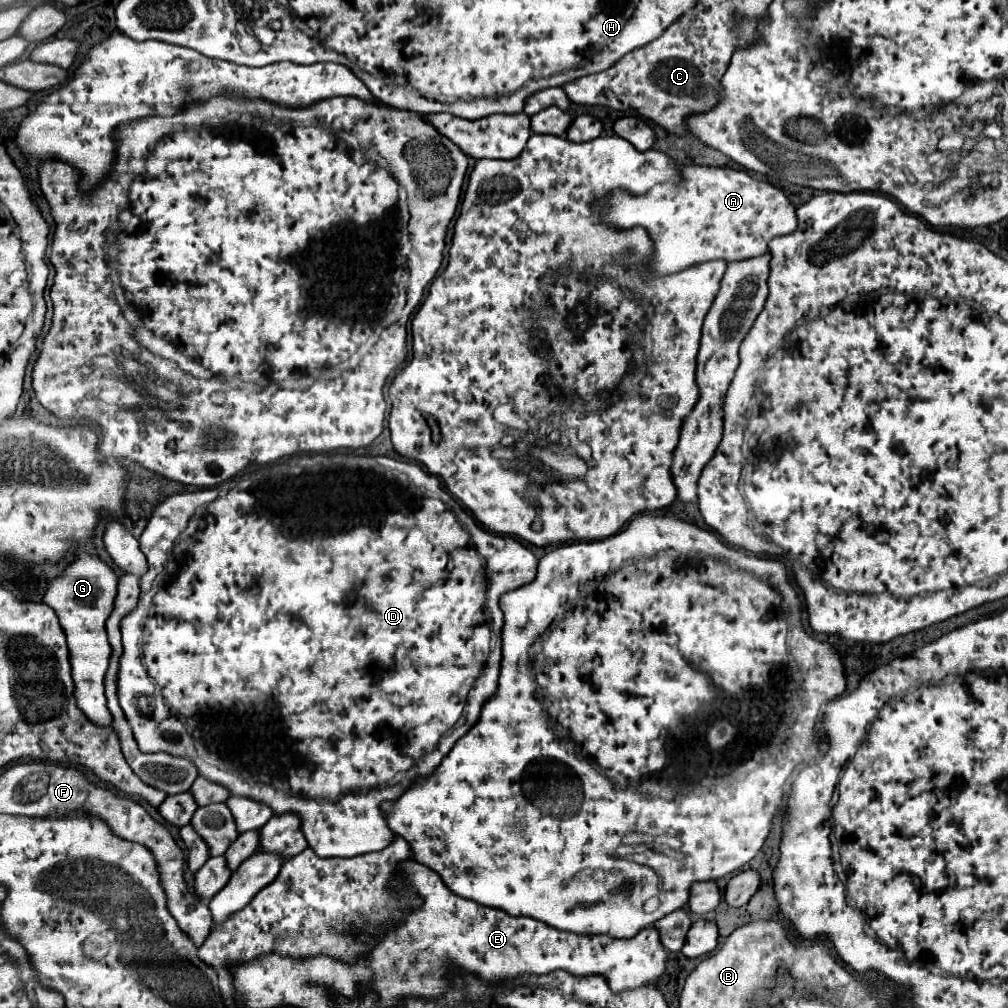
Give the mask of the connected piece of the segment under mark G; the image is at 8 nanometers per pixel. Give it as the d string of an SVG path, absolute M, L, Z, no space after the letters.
M77 552L77 558L65 568L57 578L47 580L43 602L55 610L61 628L67 636L69 658L75 680L75 700L77 708L97 726L111 726L109 710L105 708L105 668L109 666L111 646L105 634L105 620L113 610L113 600L117 596L117 576L99 556Z

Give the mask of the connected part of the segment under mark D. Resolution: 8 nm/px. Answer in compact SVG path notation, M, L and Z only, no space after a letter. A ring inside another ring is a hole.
M313 454L313 456L297 456L297 458L293 456L293 458L285 460L283 464L257 466L257 470L251 470L247 476L249 476L249 478L245 478L245 474L243 474L239 480L237 480L237 478L231 478L229 482L225 482L225 484L221 484L221 486L207 488L210 490L197 490L195 492L173 494L173 496L165 498L161 504L155 506L155 510L153 510L153 514L151 514L151 518L149 518L149 522L147 522L147 526L145 526L145 530L143 530L143 534L141 534L141 538L139 538L141 552L145 554L147 566L149 566L147 572L145 572L145 576L141 576L141 580L139 580L139 584L141 584L141 596L145 596L145 594L151 590L153 580L157 580L157 584L160 586L159 590L157 590L157 594L153 596L151 610L149 610L149 618L145 618L145 622L141 620L141 616L139 616L135 610L129 612L129 614L121 620L123 654L121 654L121 660L119 660L119 676L117 676L119 706L121 706L123 712L125 712L125 718L127 718L129 726L131 726L131 730L133 730L135 742L137 742L137 746L139 746L141 752L167 752L167 754L177 756L177 758L187 758L187 760L191 760L191 762L197 766L199 776L203 776L203 778L207 778L207 780L211 780L211 782L215 782L215 784L225 786L233 796L245 796L245 798L251 798L251 800L255 800L255 802L267 804L267 806L273 810L273 814L285 814L285 812L297 814L297 816L301 818L301 832L303 832L303 836L307 838L309 848L311 848L317 856L321 856L321 858L351 858L351 856L375 852L375 850L383 850L383 848L387 848L387 846L395 840L395 832L389 828L389 824L387 824L387 820L385 820L385 814L381 812L381 804L383 804L383 802L393 802L393 800L397 800L397 796L401 796L417 778L431 776L431 772L439 766L439 762L443 760L443 756L447 756L447 752L449 752L451 746L457 742L457 738L461 738L463 734L467 734L467 732L471 730L471 726L479 720L481 706L495 694L495 690L497 690L497 678L499 678L499 662L501 662L501 628L503 628L503 612L499 610L499 598L501 598L505 592L515 590L515 588L519 588L519 586L523 586L523 584L529 584L529 582L535 578L535 574L537 574L537 556L535 556L531 550L527 550L519 540L515 540L515 538L511 538L511 536L499 536L499 534L493 534L493 532L483 530L463 508L459 508L459 504L453 502L451 494L445 492L445 490L441 488L441 482L437 484L437 478L435 478L435 476L423 472L419 466L415 466L415 464L411 464L411 462L399 462L399 460L393 460L393 458L387 458L387 456ZM149 676L161 686L161 692L163 692L165 698L161 696L157 684L155 684ZM165 700L167 700L167 704L169 704L175 712L179 712L179 714L183 714L183 712L185 712L185 714L187 714L187 712L193 712L193 716L183 716L181 722L185 722L187 726L191 726L191 732L193 732L193 736L195 736L197 740L191 740L191 736L185 732L185 728L183 728L183 724L177 720L177 716L173 716L173 712L171 712L171 708L165 704ZM195 748L197 748L197 752L199 752L201 756L205 756L205 760L211 760L211 762L217 764L219 768L227 768L227 770L231 770L231 772L225 772L225 770L219 770L217 766L207 764L203 758L197 756ZM245 780L253 780L255 786L249 786ZM379 784L385 784L385 788L377 788L377 792L355 792L355 790L371 790L371 788L375 788L375 786L379 786Z

